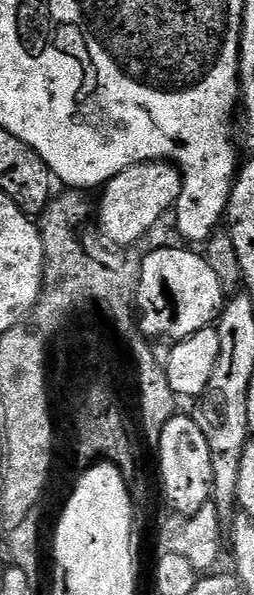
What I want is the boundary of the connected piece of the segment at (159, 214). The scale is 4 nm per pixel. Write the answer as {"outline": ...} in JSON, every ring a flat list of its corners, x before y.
{"outline":[[169,162,136,164,106,183,101,191,102,199,97,199,96,202,97,225,103,235,110,234,109,241,115,247,133,247,152,224,167,217,175,209,181,191,182,176,178,173,177,166,172,166]]}

